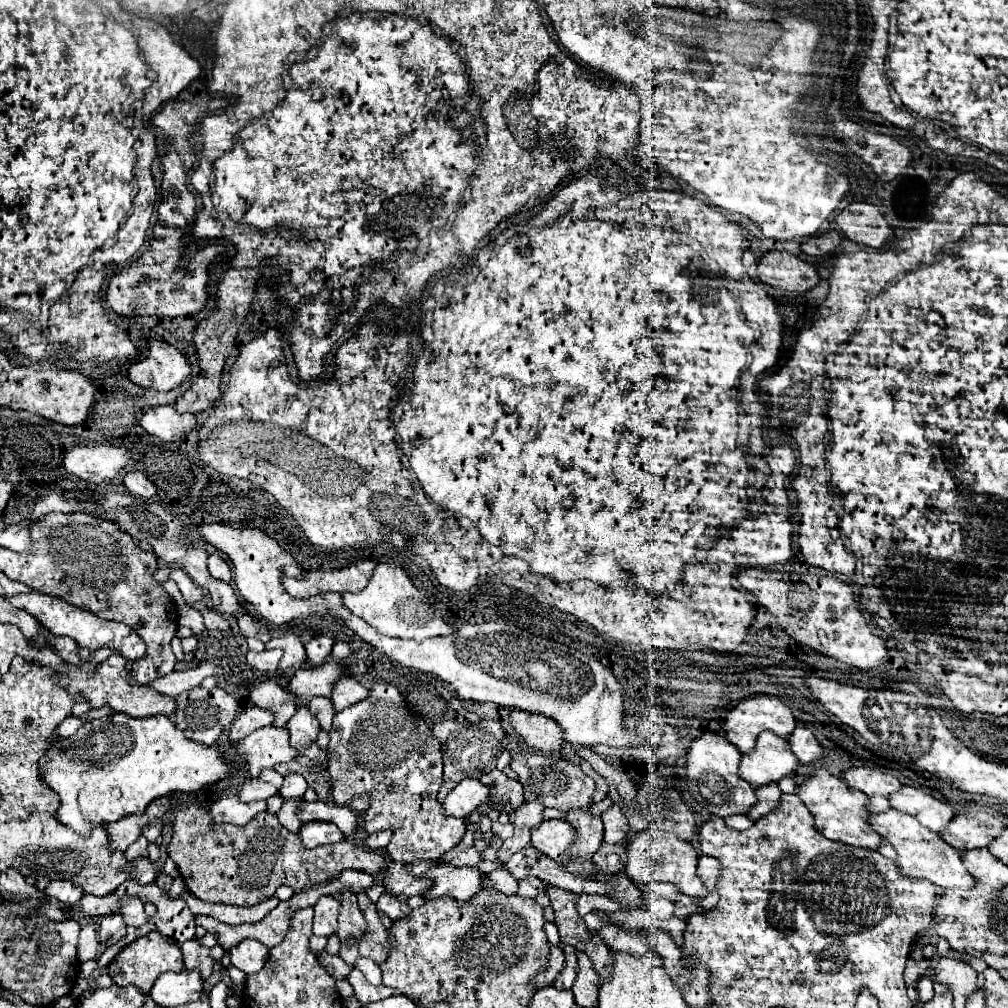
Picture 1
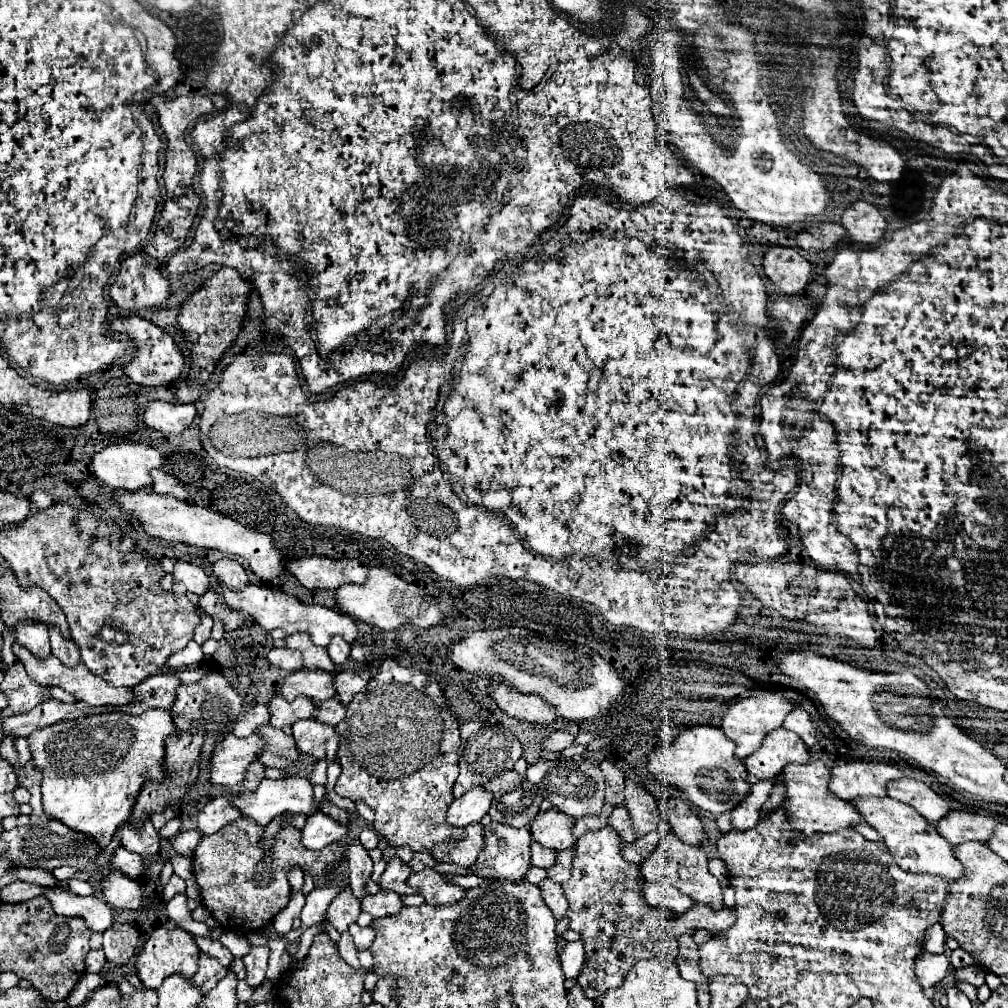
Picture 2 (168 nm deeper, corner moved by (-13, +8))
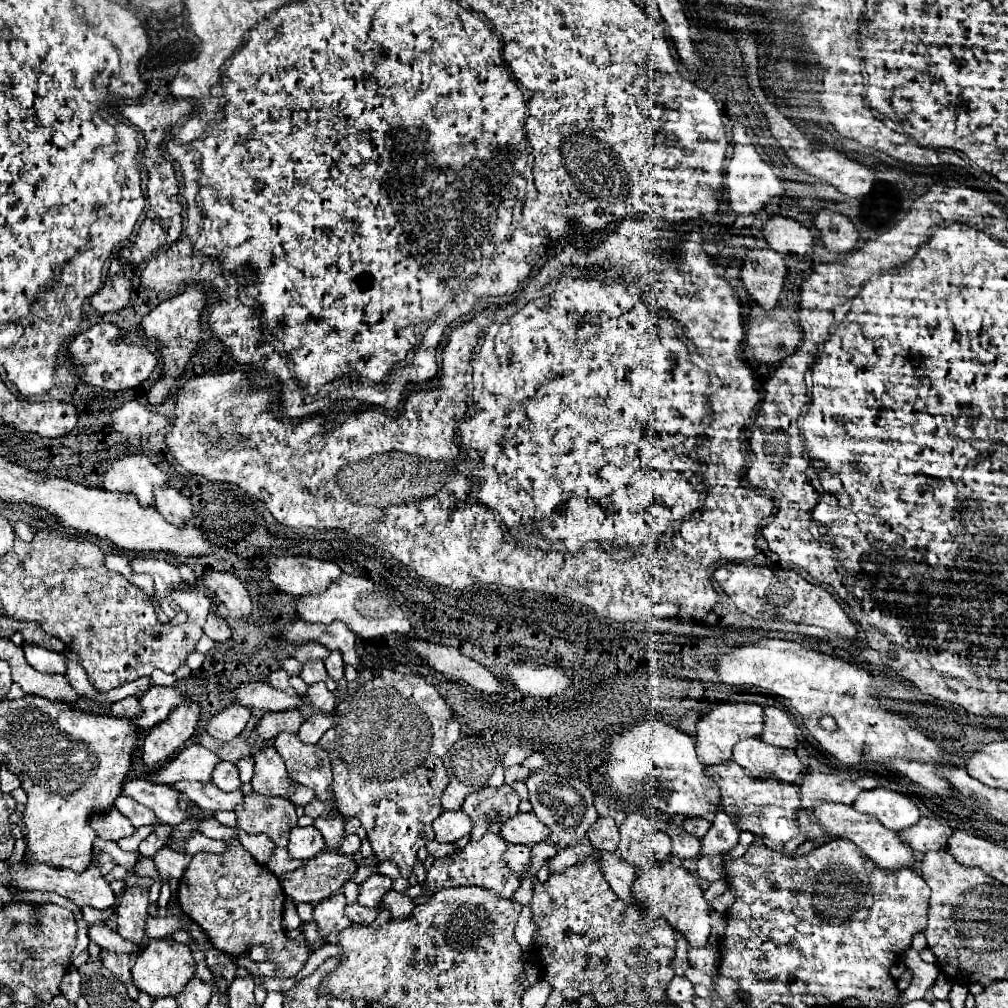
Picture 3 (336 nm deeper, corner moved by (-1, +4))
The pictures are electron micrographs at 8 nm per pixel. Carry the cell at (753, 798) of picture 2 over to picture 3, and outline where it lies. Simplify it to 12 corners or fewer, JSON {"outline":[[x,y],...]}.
{"outline":[[717,810],[703,836],[701,856],[721,854],[739,842],[739,826]]}

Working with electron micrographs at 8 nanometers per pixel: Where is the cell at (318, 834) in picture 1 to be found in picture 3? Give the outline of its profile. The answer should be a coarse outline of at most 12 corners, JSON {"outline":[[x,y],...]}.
{"outline":[[315,826],[293,828],[289,854],[309,860],[325,848]]}

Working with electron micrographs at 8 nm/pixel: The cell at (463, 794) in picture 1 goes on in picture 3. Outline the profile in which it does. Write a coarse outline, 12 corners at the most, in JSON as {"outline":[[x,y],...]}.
{"outline":[[447,810],[433,822],[439,842],[457,842],[469,834],[471,818]]}

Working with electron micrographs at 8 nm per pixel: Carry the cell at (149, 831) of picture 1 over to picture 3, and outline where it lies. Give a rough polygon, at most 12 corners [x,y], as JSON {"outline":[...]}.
{"outline":[[123,795],[115,806],[135,828],[155,826],[157,818],[147,806]]}

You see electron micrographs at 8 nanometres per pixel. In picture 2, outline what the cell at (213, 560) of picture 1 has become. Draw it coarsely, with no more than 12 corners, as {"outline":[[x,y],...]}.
{"outline":[[231,558],[213,564],[213,574],[233,592],[249,584],[245,568]]}

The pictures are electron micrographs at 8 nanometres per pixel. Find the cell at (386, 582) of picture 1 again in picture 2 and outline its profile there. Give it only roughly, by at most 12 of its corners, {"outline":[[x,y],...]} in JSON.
{"outline":[[383,566],[365,584],[343,584],[343,614],[381,630],[441,624],[417,586]]}

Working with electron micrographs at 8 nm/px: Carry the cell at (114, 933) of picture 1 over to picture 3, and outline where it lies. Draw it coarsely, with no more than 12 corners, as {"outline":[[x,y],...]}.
{"outline":[[101,950],[101,964],[121,980],[131,998],[139,990],[131,982],[129,954]]}

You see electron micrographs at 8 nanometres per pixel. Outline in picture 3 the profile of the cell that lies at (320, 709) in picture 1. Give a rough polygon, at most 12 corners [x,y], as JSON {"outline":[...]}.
{"outline":[[323,712],[309,716],[297,736],[317,744],[331,726],[331,716]]}

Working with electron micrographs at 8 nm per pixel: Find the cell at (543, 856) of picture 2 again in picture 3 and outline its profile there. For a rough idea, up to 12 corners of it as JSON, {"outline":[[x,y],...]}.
{"outline":[[509,844],[505,862],[517,874],[531,866],[527,846]]}

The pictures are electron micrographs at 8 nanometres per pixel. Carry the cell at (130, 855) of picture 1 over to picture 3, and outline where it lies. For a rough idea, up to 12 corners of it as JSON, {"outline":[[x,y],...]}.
{"outline":[[117,808],[93,816],[99,838],[117,842],[135,826]]}

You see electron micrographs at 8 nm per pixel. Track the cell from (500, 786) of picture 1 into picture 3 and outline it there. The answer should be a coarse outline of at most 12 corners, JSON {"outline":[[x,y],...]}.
{"outline":[[509,784],[467,796],[471,840],[499,832],[517,816],[519,796]]}

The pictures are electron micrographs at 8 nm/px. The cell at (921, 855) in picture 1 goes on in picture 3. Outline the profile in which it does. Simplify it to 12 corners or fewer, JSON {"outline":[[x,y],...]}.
{"outline":[[855,806],[797,812],[807,840],[855,842],[881,870],[913,868],[919,856],[897,832]]}

